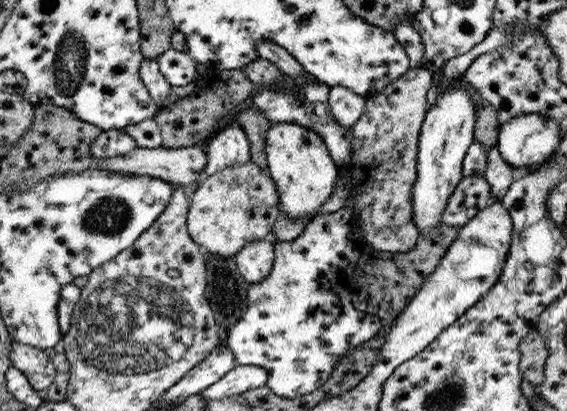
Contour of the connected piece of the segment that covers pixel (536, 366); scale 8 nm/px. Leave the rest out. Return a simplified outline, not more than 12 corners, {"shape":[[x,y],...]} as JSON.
{"shape":[[537,330],[519,342],[522,376],[539,388],[549,351]]}

